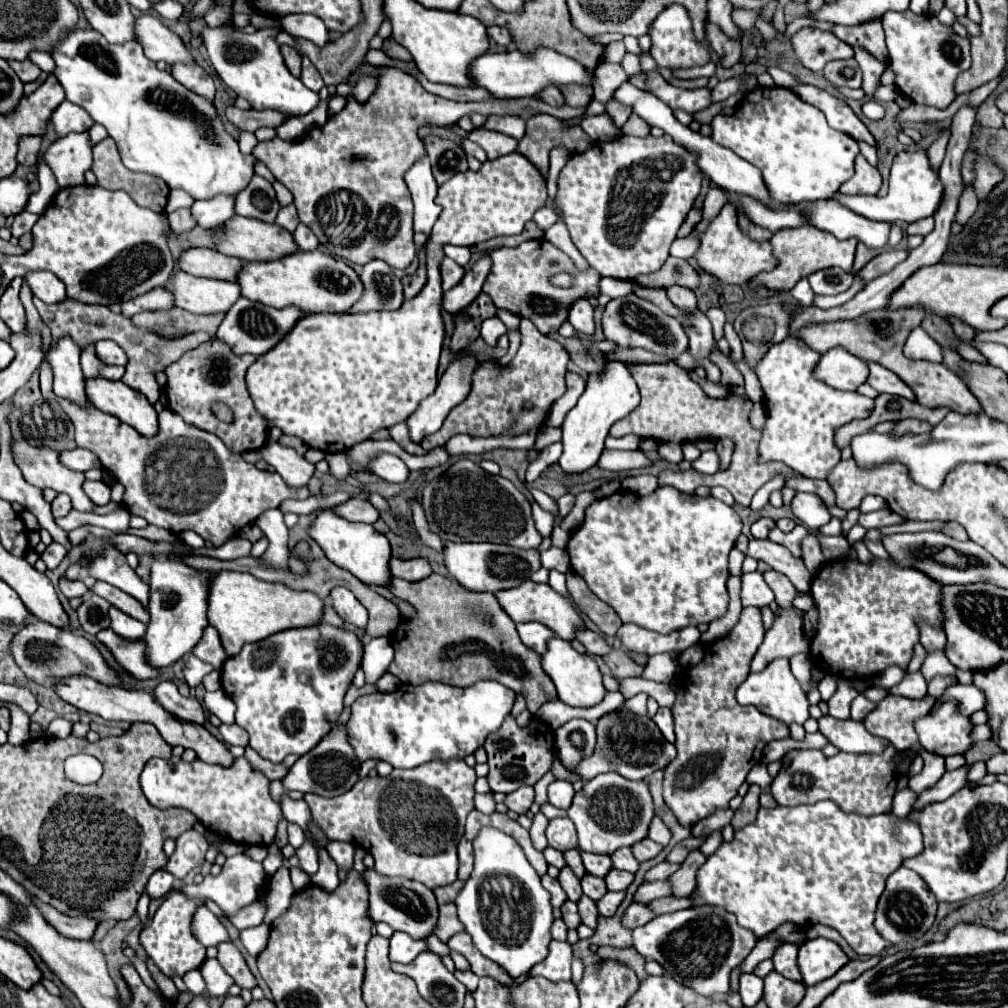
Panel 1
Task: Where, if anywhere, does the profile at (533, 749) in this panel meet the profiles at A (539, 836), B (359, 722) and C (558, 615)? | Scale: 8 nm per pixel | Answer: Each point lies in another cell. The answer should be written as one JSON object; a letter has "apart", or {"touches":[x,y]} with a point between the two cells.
{"A":"apart","B":{"touches":[496,729]},"C":"apart"}

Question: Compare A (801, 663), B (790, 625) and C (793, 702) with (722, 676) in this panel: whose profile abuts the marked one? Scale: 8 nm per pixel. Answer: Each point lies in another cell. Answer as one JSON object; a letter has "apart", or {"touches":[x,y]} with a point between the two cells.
{"A":"apart","B":{"touches":[756,651]},"C":{"touches":[755,705]}}

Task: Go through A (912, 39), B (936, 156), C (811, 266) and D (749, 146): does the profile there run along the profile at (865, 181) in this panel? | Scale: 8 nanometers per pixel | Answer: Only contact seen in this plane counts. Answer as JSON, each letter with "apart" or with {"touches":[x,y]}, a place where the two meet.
{"A":"apart","B":"apart","C":"apart","D":{"touches":[852,175]}}

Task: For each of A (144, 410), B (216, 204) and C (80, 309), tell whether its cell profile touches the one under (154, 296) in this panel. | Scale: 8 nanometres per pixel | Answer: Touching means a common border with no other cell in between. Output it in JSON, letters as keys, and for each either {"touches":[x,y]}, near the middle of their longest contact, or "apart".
{"A":"apart","B":"apart","C":{"touches":[125,315]}}

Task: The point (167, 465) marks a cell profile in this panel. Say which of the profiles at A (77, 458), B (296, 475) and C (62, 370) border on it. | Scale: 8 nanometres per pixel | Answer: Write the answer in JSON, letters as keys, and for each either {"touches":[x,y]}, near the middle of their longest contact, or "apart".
{"A":{"touches":[93,453]},"B":{"touches":[287,483]},"C":{"touches":[55,393]}}

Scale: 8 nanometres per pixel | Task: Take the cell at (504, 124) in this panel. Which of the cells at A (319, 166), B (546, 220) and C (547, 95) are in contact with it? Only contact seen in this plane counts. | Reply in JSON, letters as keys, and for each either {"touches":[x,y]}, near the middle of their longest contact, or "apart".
{"A":{"touches":[506,115]},"B":"apart","C":"apart"}

